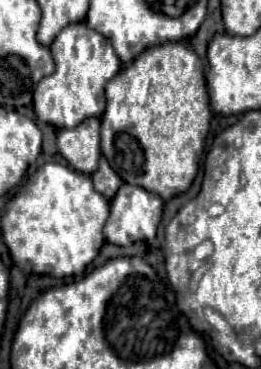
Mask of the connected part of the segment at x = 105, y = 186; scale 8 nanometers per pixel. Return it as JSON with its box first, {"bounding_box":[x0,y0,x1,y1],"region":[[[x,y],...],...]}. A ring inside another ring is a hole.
{"bounding_box":[92,156,122,200],"region":[[[104,156],[100,158],[100,166],[98,166],[98,170],[92,174],[92,180],[94,180],[94,188],[96,188],[100,194],[104,194],[108,200],[112,200],[112,196],[116,194],[116,190],[118,190],[120,184],[122,184],[120,176],[110,168],[110,164],[106,162]]]}

